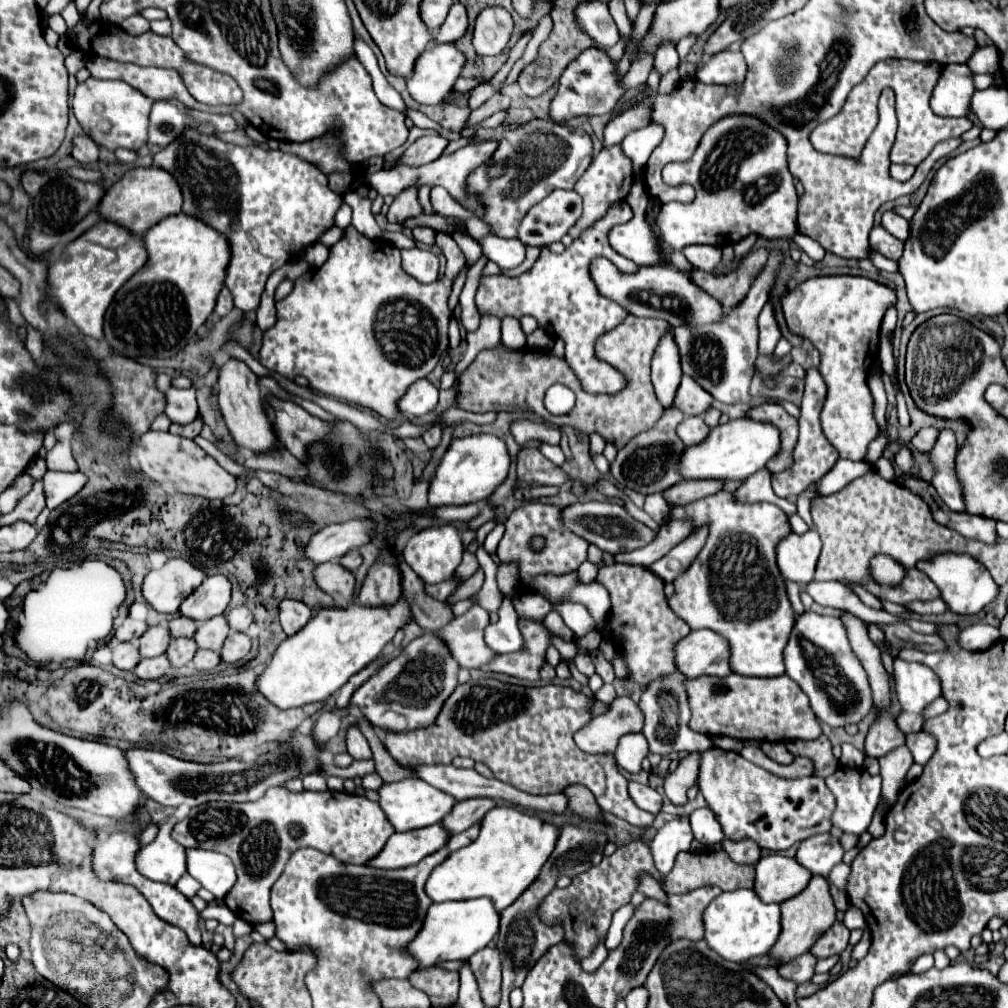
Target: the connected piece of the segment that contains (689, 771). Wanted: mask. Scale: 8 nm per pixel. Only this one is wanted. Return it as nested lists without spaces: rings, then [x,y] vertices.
[[[692,752],[684,760],[680,760],[674,774],[664,776],[664,790],[668,800],[676,806],[684,806],[688,802],[686,790],[692,784],[696,784],[696,778],[698,778],[698,754]]]

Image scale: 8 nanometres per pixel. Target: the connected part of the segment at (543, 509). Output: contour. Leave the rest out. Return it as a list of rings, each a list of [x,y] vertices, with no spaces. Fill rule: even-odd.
[[[530,502],[520,506],[518,510],[512,512],[512,516],[504,522],[506,532],[504,538],[498,544],[498,558],[502,562],[518,562],[520,564],[520,582],[528,584],[528,580],[540,572],[572,572],[576,570],[584,560],[586,560],[586,548],[588,542],[580,540],[570,528],[564,526],[562,518],[562,506],[550,506],[550,504],[540,504],[540,502]],[[534,538],[544,538],[544,548],[540,552],[532,550],[532,540]]]

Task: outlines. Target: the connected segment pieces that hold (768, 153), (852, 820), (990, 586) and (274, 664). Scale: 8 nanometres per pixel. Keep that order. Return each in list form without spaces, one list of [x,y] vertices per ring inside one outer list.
[[[730,114],[726,118],[720,118],[714,126],[710,126],[690,160],[670,162],[662,170],[662,178],[666,184],[690,184],[696,190],[696,198],[690,204],[668,202],[660,208],[656,224],[664,244],[668,244],[674,250],[682,250],[690,244],[736,244],[748,234],[786,240],[798,234],[798,194],[794,190],[794,176],[788,172],[786,146],[788,144],[784,136],[756,116]]]
[[[842,766],[832,776],[828,776],[826,786],[836,796],[836,810],[832,814],[832,826],[840,828],[844,834],[860,836],[862,832],[866,832],[880,800],[880,782],[882,782],[880,776],[870,776],[864,768],[848,768],[848,766]]]
[[[944,554],[936,556],[928,562],[920,562],[918,570],[926,572],[930,580],[940,588],[942,600],[948,604],[948,608],[956,614],[978,614],[984,606],[996,600],[998,596],[998,584],[994,584],[990,572],[972,556],[968,554]]]
[[[402,596],[398,604],[392,608],[364,608],[360,604],[348,604],[346,608],[322,608],[316,612],[316,616],[310,618],[310,622],[300,632],[286,638],[284,644],[276,648],[264,672],[258,674],[256,688],[270,704],[274,704],[280,710],[298,708],[308,702],[322,702],[328,696],[332,696],[336,690],[340,690],[352,674],[360,672],[364,666],[376,660],[382,648],[394,638],[396,630],[402,628],[408,620],[410,620],[410,608]]]

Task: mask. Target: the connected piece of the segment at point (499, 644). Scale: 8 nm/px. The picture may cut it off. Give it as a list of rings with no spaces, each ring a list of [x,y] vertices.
[[[504,598],[502,604],[504,606],[498,610],[500,620],[496,624],[486,626],[484,640],[494,652],[508,654],[508,652],[522,650],[522,634],[518,630],[518,616],[516,616],[514,608],[510,606],[512,602],[508,598]]]

